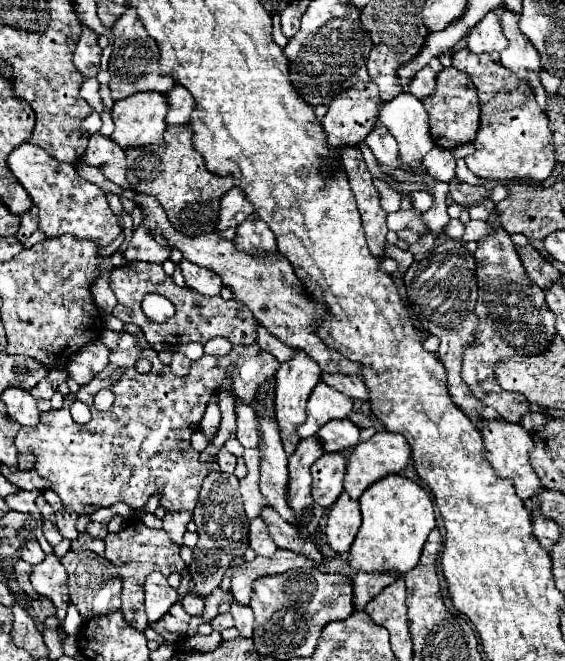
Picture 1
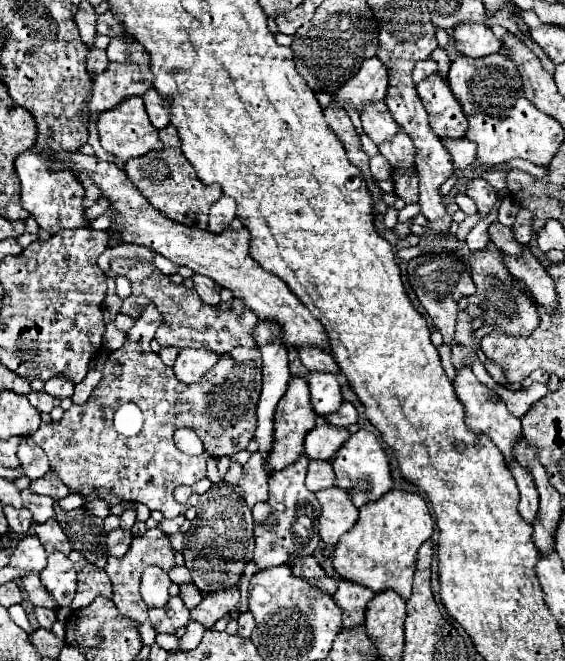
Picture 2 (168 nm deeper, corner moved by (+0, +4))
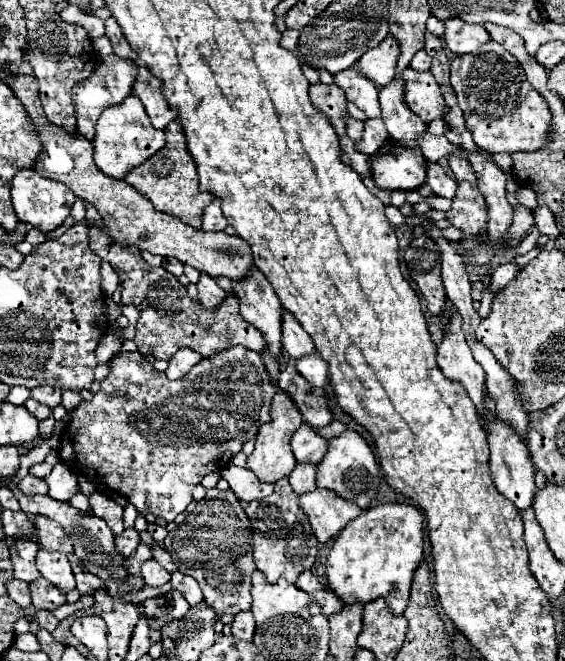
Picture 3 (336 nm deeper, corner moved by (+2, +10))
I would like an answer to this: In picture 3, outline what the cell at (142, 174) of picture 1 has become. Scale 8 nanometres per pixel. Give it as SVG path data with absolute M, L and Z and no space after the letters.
M172 121L164 129L164 133L166 133L166 145L156 155L152 155L144 165L140 165L140 169L128 173L126 183L132 185L138 193L142 193L146 199L150 199L160 213L178 217L180 221L200 229L202 211L206 209L208 203L212 203L214 197L198 189L198 173L196 173L194 159L186 149L186 137L182 125L178 121Z

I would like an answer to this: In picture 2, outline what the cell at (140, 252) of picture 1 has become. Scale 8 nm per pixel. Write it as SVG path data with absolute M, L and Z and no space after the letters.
M154 255L154 261L152 261L164 275L174 275L176 273L176 265L174 263L170 263L166 257L162 257L162 255Z

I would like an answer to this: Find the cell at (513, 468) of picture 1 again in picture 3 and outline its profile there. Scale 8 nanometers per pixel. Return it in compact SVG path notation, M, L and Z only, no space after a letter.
M454 313L444 327L442 343L438 345L438 365L448 379L460 381L462 387L468 391L470 399L474 401L480 415L486 413L484 409L484 371L474 361L468 343L462 333L462 317Z

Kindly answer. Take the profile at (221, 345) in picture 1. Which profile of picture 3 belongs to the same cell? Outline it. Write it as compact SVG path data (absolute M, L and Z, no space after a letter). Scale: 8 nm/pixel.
M180 349L170 361L168 361L168 369L166 369L166 375L170 379L182 379L202 357L192 351L192 349Z

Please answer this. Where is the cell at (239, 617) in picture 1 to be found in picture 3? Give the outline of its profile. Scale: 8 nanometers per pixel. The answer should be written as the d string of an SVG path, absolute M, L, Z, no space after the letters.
M250 611L234 615L234 623L232 623L232 635L234 637L240 637L242 641L252 641L254 629L256 629L256 623L254 623L254 617Z

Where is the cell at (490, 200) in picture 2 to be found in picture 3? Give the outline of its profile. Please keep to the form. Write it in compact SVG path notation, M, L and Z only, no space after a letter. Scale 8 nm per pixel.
M448 155L448 165L456 177L456 181L468 181L476 187L476 177L474 177L474 171L472 167L468 165L468 161L460 155Z

